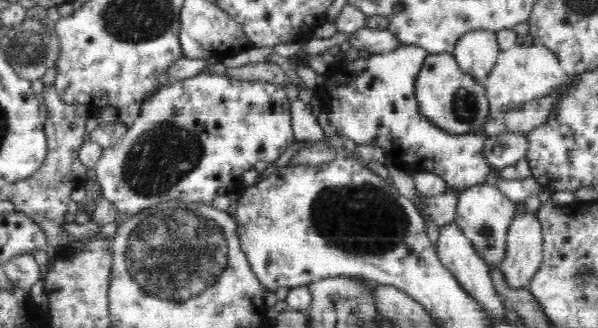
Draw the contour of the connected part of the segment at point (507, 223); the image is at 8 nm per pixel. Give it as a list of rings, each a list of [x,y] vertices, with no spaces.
[[[487,182],[463,188],[458,193],[456,216],[453,223],[457,224],[467,236],[477,255],[485,260],[489,272],[503,264],[507,249],[508,229],[511,228],[517,212],[516,203],[511,201],[496,185],[493,186]]]

